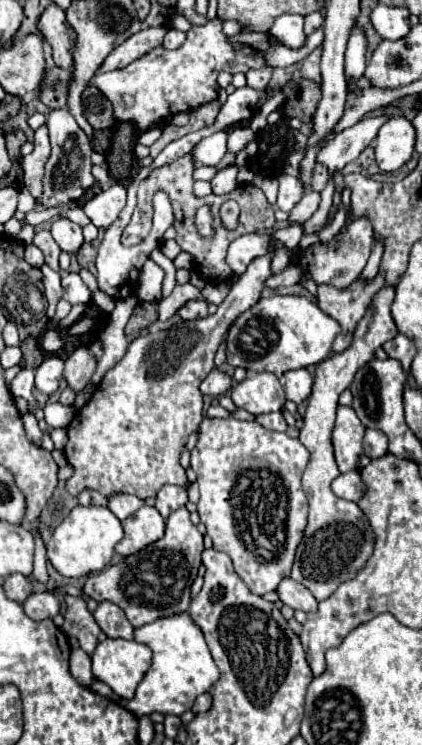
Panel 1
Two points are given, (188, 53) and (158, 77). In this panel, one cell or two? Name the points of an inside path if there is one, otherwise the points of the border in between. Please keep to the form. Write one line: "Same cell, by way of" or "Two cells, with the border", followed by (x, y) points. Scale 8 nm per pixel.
Same cell, by way of (164, 72)

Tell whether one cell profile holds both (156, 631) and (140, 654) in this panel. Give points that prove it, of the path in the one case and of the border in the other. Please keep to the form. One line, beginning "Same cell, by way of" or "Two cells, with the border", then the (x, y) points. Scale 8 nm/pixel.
Two cells, with the border (124, 702), (134, 698), (140, 681), (142, 681), (150, 668), (153, 655), (152, 650), (147, 645), (142, 645), (142, 643), (133, 640)

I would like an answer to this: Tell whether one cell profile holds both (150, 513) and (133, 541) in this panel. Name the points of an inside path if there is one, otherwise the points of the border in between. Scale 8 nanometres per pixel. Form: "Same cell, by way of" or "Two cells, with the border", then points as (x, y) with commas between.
Same cell, by way of (137, 526)

